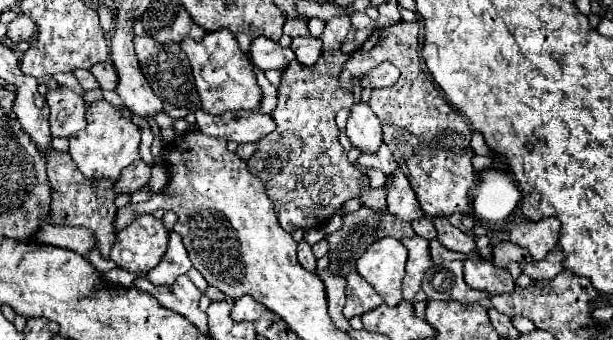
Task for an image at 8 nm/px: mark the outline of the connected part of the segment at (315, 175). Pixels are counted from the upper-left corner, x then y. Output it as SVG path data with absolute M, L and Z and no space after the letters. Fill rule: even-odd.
M330 52L330 56L322 54L310 68L298 64L296 60L284 68L278 88L278 106L272 112L276 130L258 142L258 150L248 160L248 170L264 182L266 192L274 202L280 226L290 234L298 228L320 228L334 214L344 216L342 206L346 200L360 198L364 206L374 208L380 214L376 240L386 236L398 240L412 238L414 230L410 222L390 216L386 208L386 190L368 186L368 178L354 164L350 164L338 140L334 116L338 110L354 104L352 92L346 92L346 88L338 84L340 68L346 64L346 58L348 56L342 52Z

